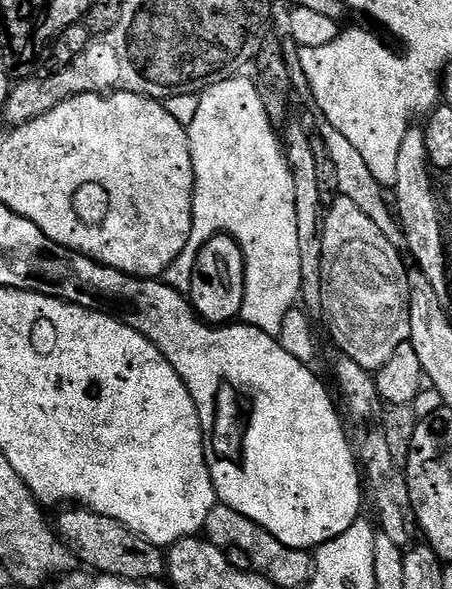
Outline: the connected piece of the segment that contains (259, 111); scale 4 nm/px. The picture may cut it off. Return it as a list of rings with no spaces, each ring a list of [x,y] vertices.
[[[238,77],[228,79],[219,85],[209,87],[198,98],[196,95],[180,95],[179,97],[171,97],[164,100],[165,108],[177,121],[179,125],[186,127],[189,133],[189,148],[193,157],[193,172],[195,173],[195,185],[193,186],[193,229],[191,237],[187,239],[187,245],[183,249],[183,253],[179,255],[176,261],[166,269],[163,276],[164,283],[171,289],[175,289],[179,294],[188,296],[191,289],[191,281],[193,280],[193,270],[195,269],[195,261],[199,257],[199,253],[203,249],[203,245],[207,241],[211,241],[211,237],[216,235],[231,235],[237,240],[237,244],[241,247],[241,251],[245,255],[245,310],[243,312],[244,322],[249,326],[259,329],[263,333],[274,337],[280,336],[283,329],[283,319],[287,317],[287,313],[294,310],[295,304],[298,302],[301,294],[301,270],[299,269],[299,229],[295,225],[295,181],[293,175],[289,171],[289,163],[285,159],[282,140],[279,138],[278,132],[275,130],[270,120],[269,114],[263,101],[261,100],[261,92],[257,90],[256,82],[252,78]]]

